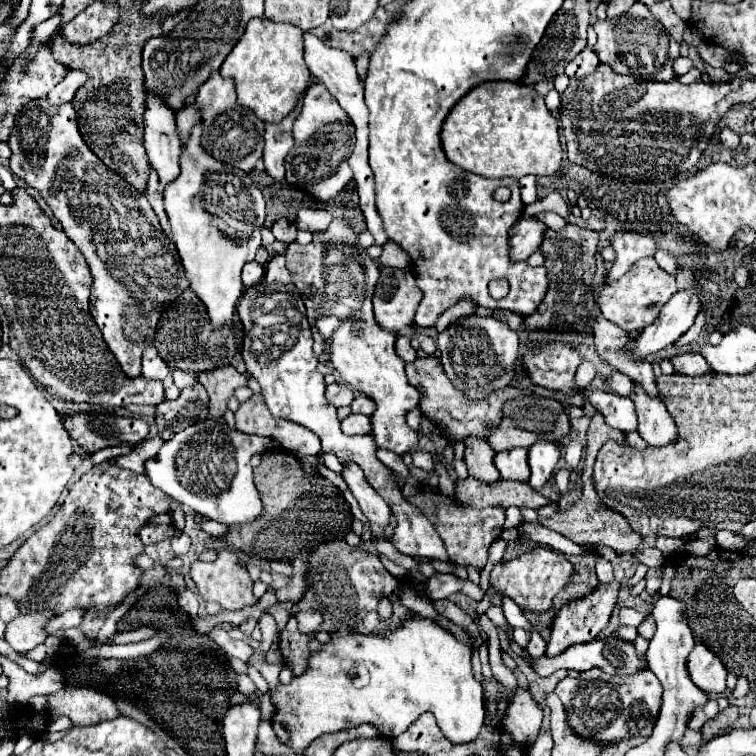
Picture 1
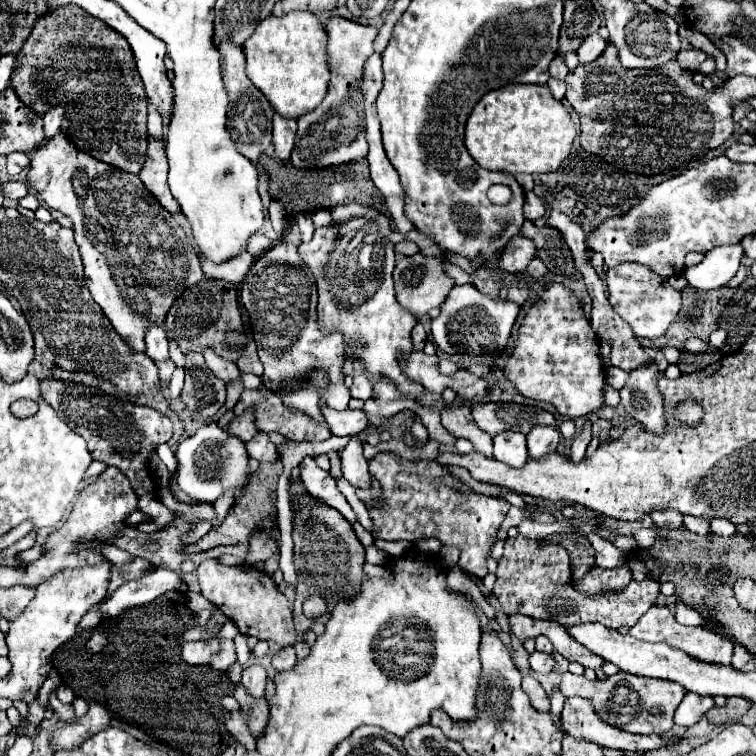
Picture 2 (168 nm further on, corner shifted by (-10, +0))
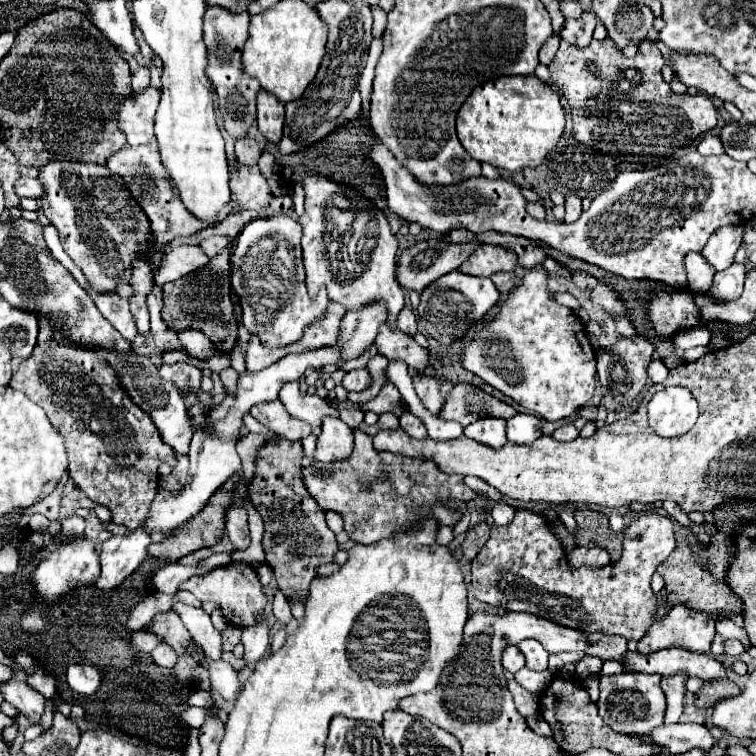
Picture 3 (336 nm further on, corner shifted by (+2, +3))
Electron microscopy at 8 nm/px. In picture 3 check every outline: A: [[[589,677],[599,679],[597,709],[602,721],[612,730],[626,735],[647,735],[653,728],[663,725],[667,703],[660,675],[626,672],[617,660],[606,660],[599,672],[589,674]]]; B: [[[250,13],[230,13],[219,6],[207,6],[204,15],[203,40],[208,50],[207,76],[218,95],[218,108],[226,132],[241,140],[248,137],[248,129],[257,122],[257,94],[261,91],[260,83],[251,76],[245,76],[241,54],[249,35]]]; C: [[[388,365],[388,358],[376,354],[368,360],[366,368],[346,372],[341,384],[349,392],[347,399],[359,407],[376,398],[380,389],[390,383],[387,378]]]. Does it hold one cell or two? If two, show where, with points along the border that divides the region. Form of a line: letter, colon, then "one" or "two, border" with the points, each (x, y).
A: two, border (625, 672), (603, 674), (598, 678)
B: one
C: two, border (367, 367), (370, 382), (365, 388), (349, 393)

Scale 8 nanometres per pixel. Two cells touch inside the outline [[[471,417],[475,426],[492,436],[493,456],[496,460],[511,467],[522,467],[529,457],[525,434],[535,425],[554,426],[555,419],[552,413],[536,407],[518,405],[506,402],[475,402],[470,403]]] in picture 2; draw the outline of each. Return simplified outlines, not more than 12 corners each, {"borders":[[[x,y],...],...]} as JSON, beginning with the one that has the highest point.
{"borders":[[[493,401],[470,403],[475,426],[490,436],[555,425],[552,413]],[[525,433],[492,436],[493,456],[511,467],[529,457]]]}

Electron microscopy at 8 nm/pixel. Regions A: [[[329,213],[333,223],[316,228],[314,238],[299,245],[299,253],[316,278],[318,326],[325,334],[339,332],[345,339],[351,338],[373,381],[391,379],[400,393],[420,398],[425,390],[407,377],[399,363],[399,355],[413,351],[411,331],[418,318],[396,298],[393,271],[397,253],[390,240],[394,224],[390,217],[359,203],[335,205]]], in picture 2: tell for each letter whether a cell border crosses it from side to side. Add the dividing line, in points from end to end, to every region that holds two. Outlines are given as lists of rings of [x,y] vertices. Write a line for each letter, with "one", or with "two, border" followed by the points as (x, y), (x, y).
A: one

